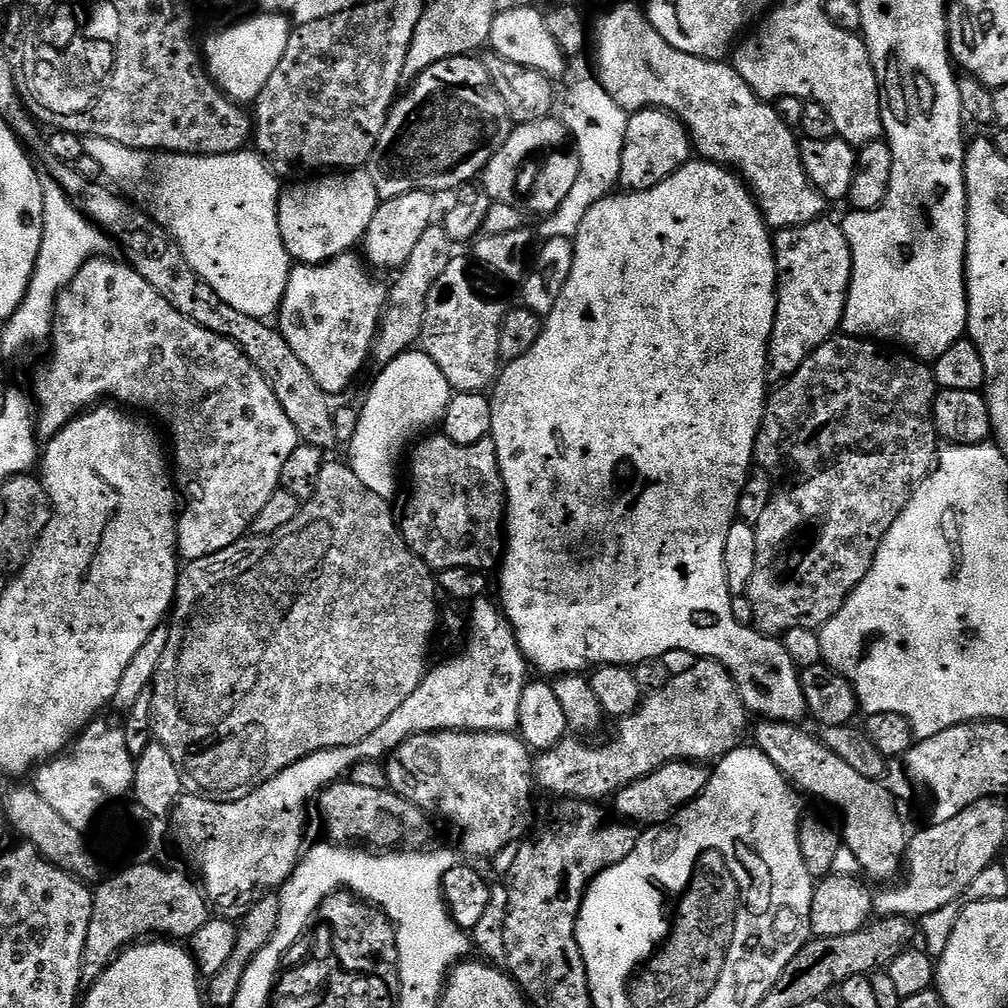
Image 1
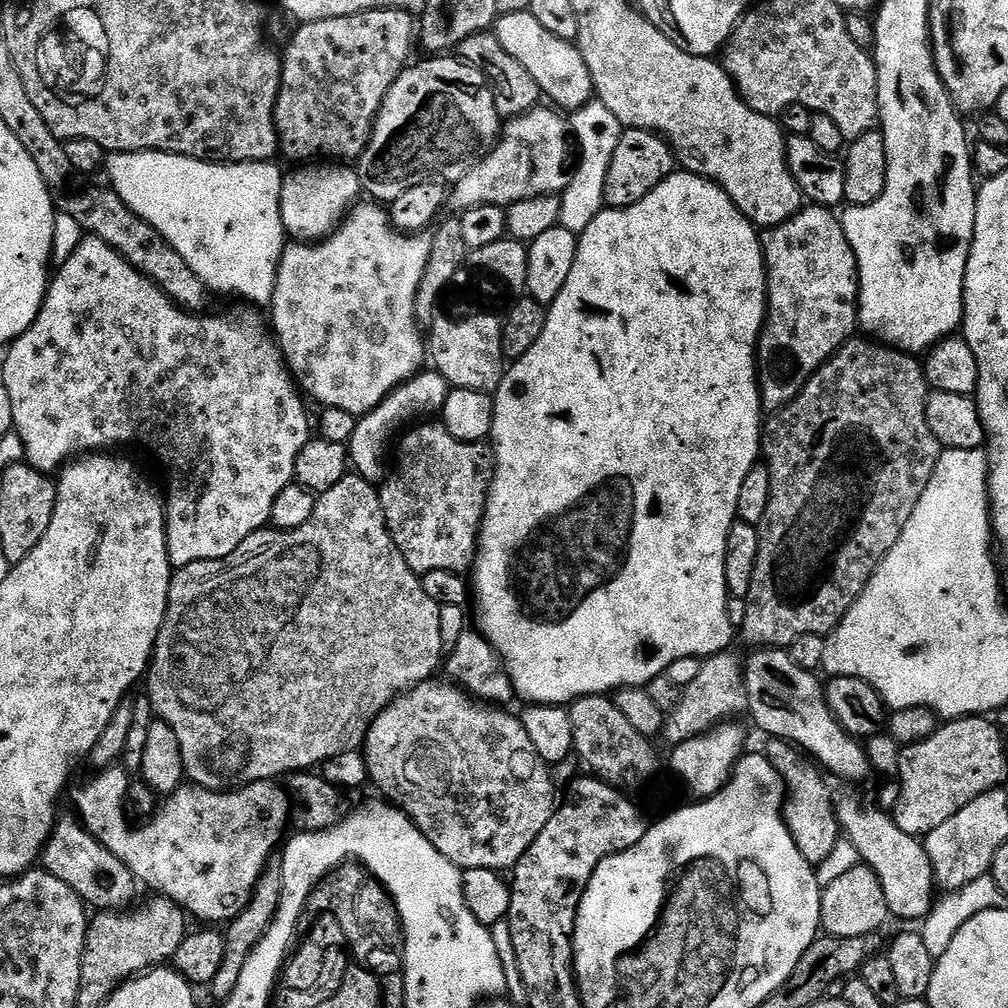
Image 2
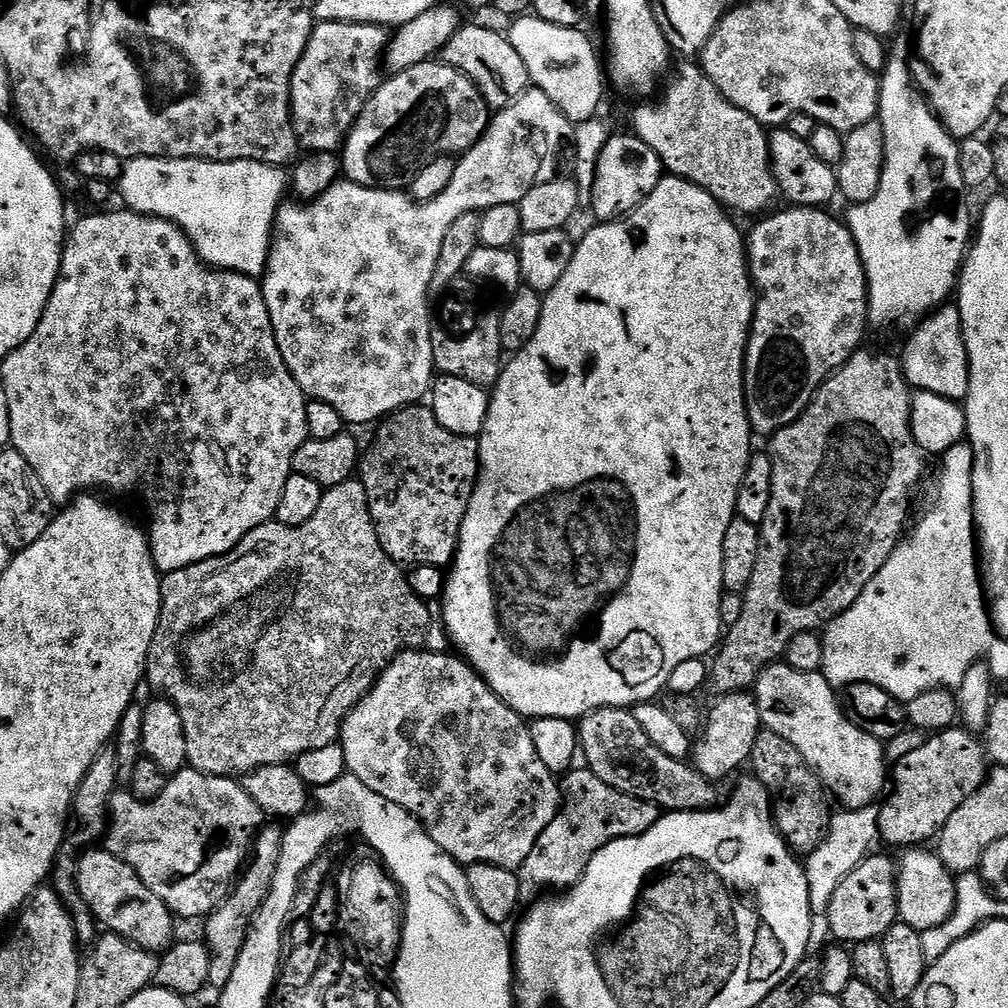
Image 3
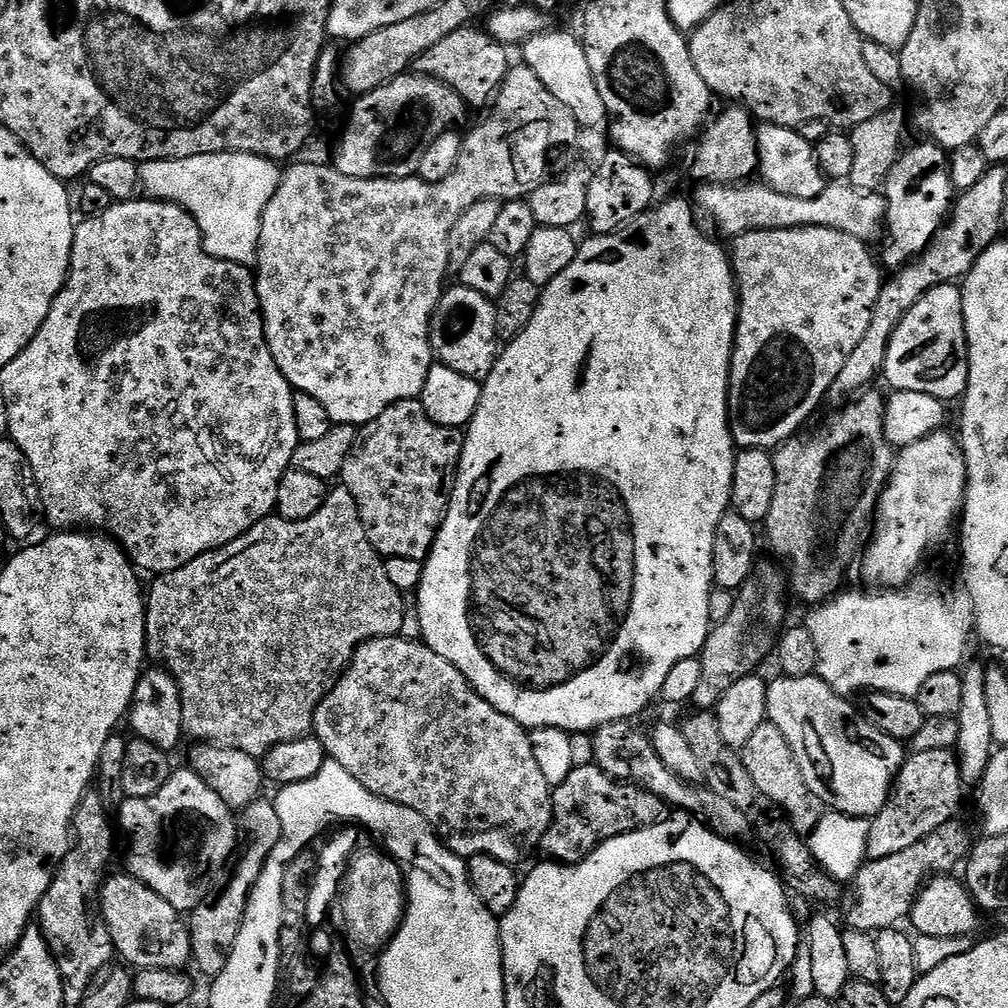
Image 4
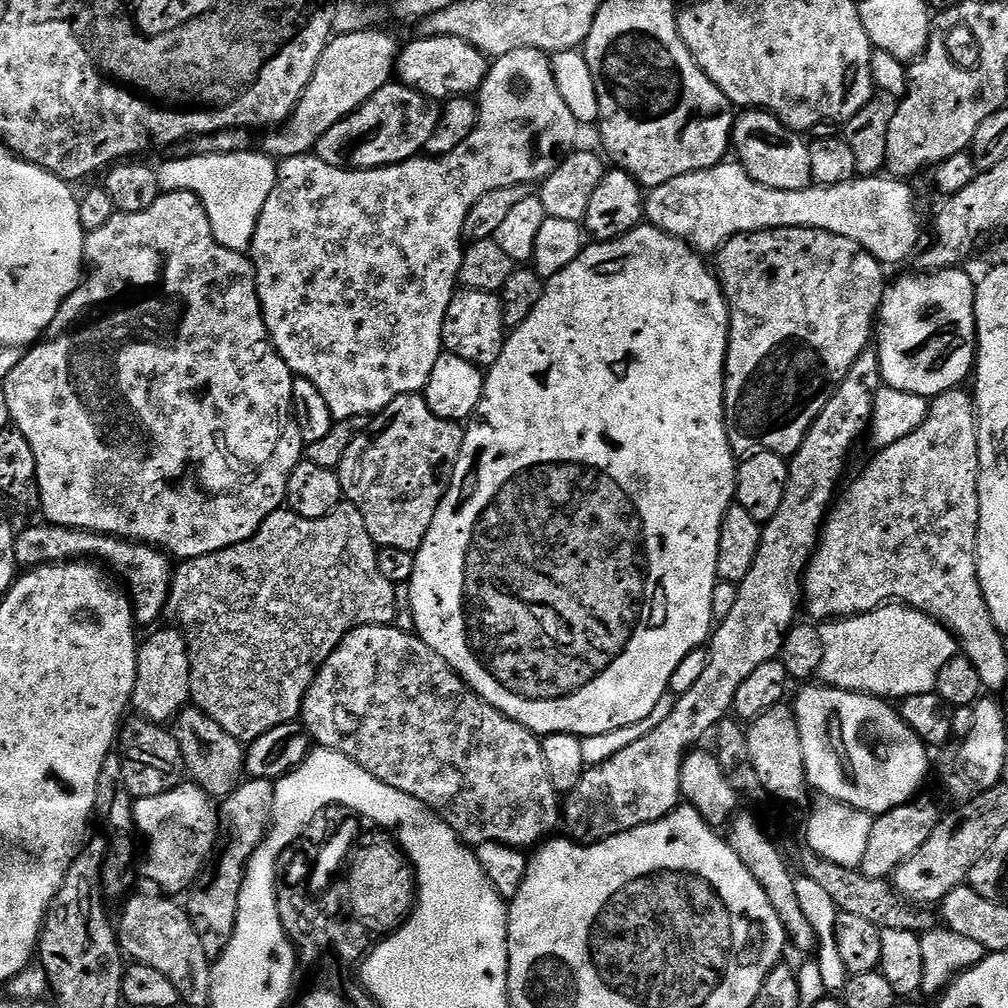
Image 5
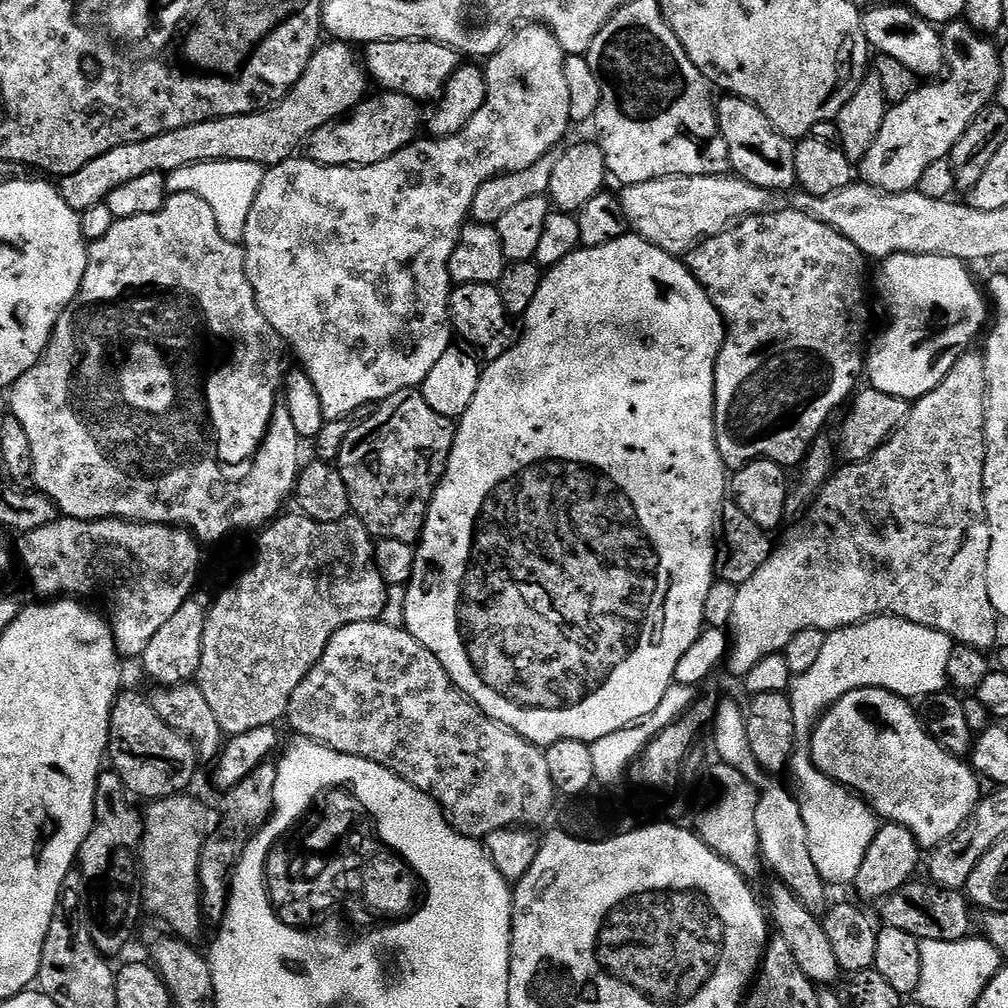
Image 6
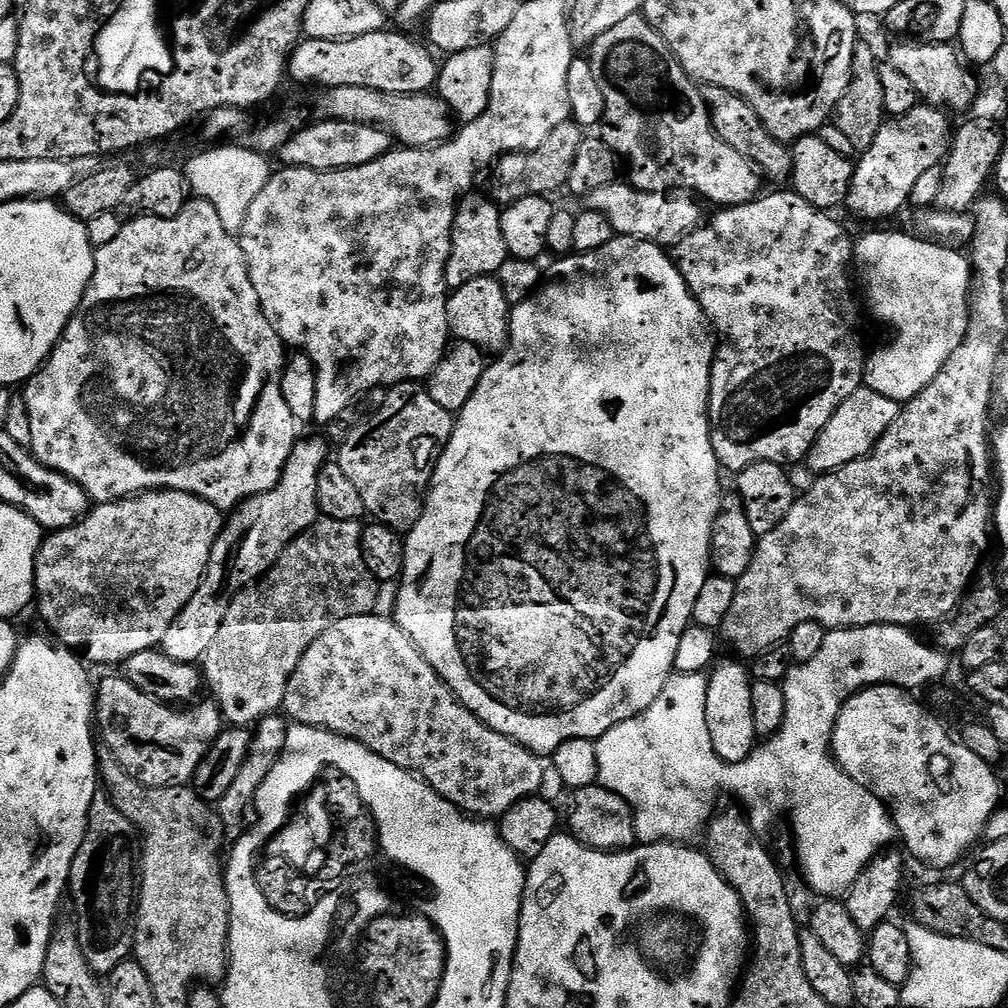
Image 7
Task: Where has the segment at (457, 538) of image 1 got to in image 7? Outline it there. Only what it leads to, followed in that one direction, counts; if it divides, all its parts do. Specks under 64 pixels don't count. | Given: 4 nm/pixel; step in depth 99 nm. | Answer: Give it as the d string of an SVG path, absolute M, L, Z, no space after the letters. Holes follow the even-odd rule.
M423 383L394 384L387 389L382 408L356 424L339 444L338 462L342 466L342 474L346 474L346 478L350 478L350 483L358 489L364 511L375 523L390 526L401 534L411 532L418 518L424 513L423 499L438 458L444 453L444 447L452 437L453 423L453 413L442 410L442 406L438 406L438 402L430 398L428 389Z

